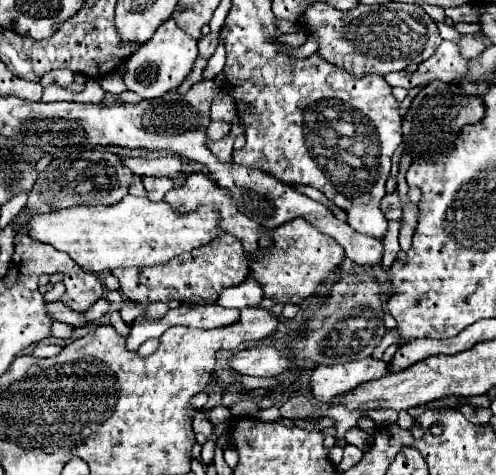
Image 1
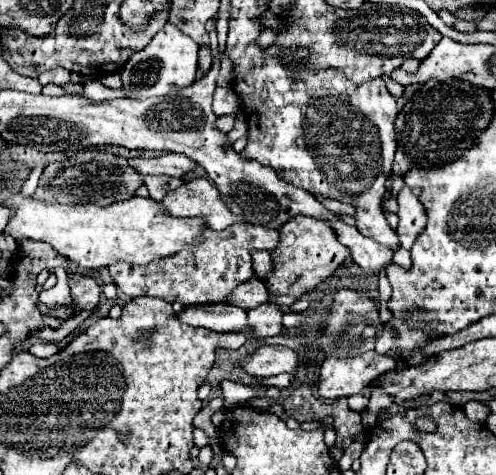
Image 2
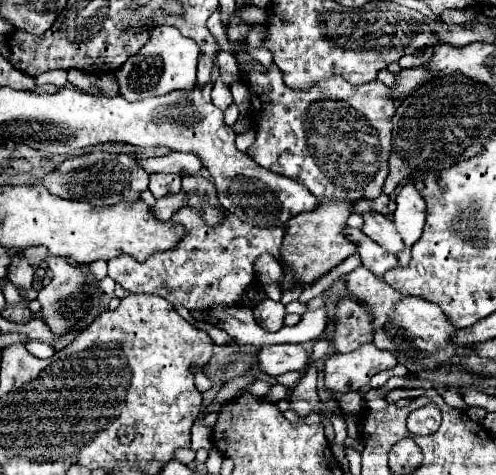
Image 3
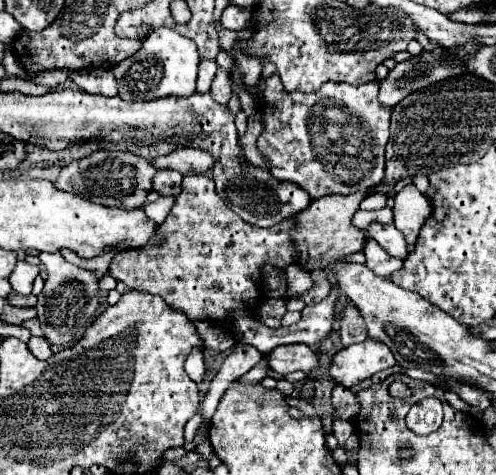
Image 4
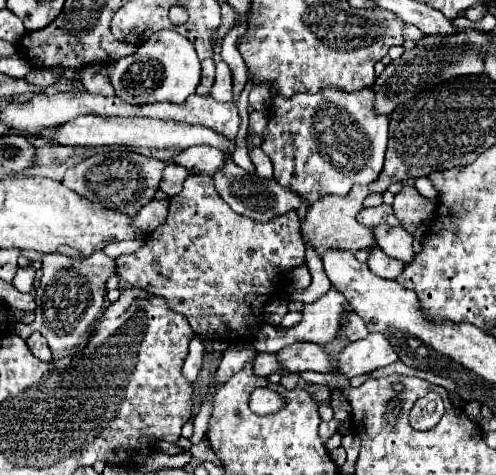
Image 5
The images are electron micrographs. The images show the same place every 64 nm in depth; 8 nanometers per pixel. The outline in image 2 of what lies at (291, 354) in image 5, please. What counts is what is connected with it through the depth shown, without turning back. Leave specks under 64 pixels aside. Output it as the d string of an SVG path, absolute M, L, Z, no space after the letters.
M260 346L252 356L240 360L248 374L266 378L282 372L294 372L300 364L296 350L288 346Z

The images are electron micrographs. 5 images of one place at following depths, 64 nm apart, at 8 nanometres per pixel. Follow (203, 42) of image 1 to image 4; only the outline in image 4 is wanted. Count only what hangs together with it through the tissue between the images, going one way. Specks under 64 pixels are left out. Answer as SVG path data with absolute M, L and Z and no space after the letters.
M200 60L200 72L198 72L198 92L204 94L210 90L210 84L216 74L216 60Z

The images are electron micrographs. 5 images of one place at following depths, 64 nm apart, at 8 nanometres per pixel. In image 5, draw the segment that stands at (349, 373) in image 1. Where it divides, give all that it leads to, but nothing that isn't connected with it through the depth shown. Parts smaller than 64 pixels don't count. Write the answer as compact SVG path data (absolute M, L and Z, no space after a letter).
M372 332L362 340L350 342L342 350L336 370L344 372L348 378L354 378L390 365L398 359L387 338L381 333Z

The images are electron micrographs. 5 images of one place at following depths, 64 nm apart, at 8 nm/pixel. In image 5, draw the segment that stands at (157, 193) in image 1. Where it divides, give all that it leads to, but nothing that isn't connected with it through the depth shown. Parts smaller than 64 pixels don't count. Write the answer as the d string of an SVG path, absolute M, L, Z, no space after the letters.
M172 162L166 164L164 176L160 180L160 190L164 190L170 198L176 196L180 192L180 188L182 188L186 176L188 176L188 168L184 168L180 164L172 164Z

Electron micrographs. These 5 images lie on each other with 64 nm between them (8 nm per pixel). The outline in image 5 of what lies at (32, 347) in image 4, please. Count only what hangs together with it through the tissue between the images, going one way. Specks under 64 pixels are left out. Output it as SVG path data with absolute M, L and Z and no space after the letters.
M32 332L32 336L26 340L26 344L28 344L30 352L32 352L38 360L42 360L42 362L50 362L50 360L52 360L50 348L48 348L44 336L40 336L40 332Z

